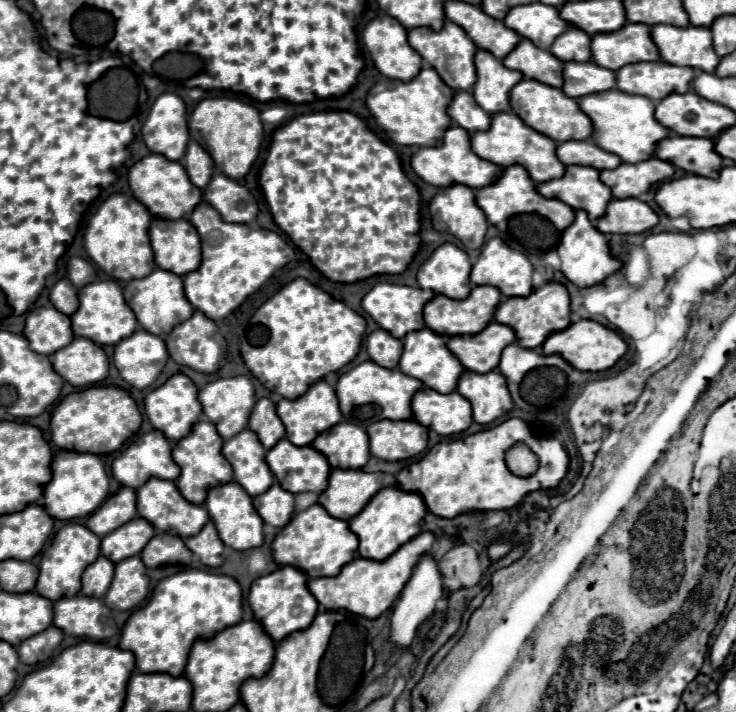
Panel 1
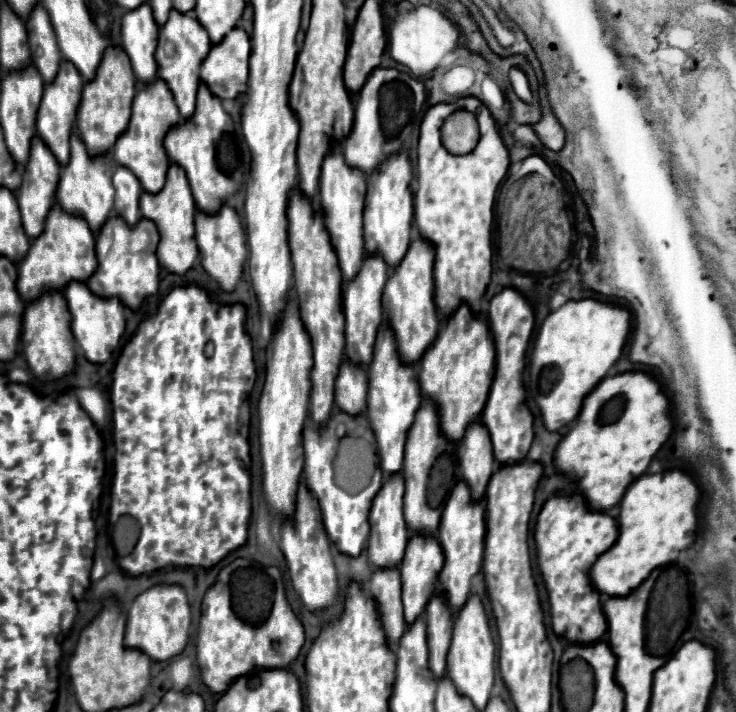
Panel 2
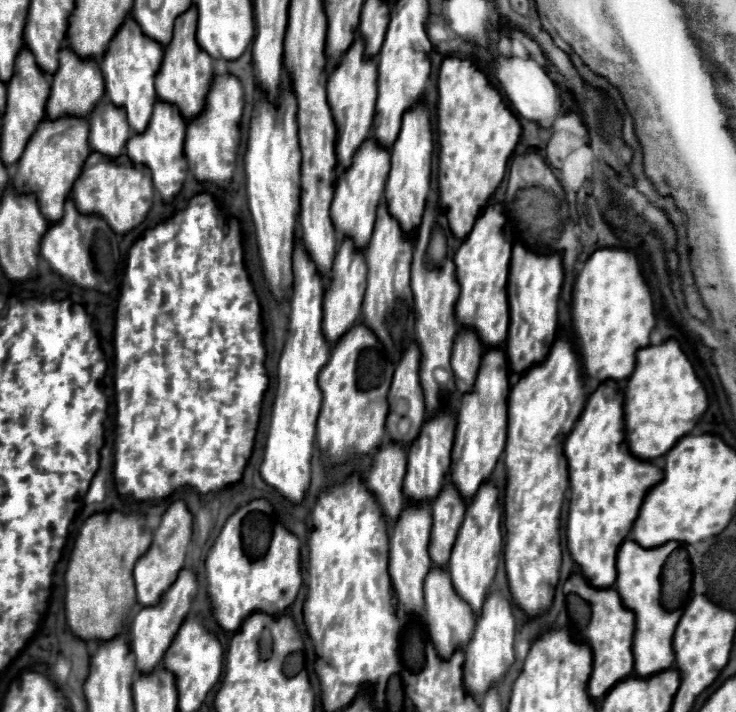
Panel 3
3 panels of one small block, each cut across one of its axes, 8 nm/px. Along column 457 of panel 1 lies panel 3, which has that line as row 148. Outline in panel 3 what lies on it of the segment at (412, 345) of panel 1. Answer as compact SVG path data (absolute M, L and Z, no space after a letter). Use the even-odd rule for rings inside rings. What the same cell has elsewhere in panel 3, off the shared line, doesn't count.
M366 138L366 142L354 152L352 164L344 172L340 172L336 178L336 188L334 188L332 208L330 208L332 224L340 234L350 236L354 240L356 248L360 248L360 250L368 244L368 240L372 236L376 208L384 194L388 170L390 170L390 152L386 148L380 148L376 144L376 140Z

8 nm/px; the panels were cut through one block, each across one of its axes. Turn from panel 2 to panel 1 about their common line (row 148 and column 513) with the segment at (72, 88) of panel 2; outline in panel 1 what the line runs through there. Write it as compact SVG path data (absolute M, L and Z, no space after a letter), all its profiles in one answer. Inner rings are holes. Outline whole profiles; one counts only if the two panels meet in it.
M522 38L520 44L502 60L506 68L522 72L526 78L538 80L542 84L562 88L564 84L564 62L558 60L552 52L534 46L530 40Z

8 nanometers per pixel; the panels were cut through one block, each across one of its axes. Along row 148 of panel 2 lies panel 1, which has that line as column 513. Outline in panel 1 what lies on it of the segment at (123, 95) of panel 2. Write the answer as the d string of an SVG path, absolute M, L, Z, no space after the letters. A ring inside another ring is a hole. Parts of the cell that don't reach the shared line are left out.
M522 80L510 92L512 110L534 130L544 136L550 136L556 142L568 140L590 140L594 134L592 120L580 110L578 102L566 96L560 88L552 88L548 84L540 84L538 80Z

